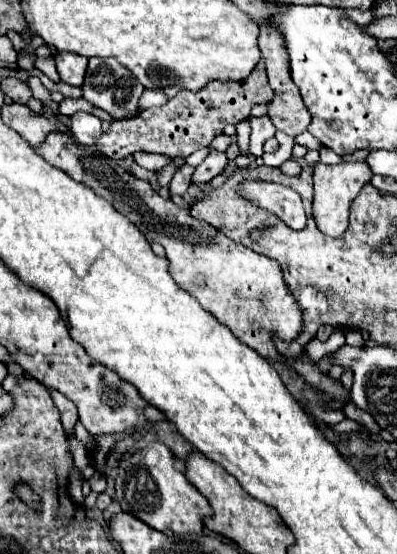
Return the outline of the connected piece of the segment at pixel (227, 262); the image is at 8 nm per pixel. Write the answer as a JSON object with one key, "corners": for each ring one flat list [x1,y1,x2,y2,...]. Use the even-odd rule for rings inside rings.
{"corners":[[50,132,44,144,34,150,76,182,86,184,98,196,106,198,120,214,136,224,148,242,162,244,170,262,170,274,176,284,190,292,204,310,216,316,216,320,228,326,238,340,242,340,246,346,252,346,264,358,282,360,274,348,272,336,294,340,302,330,302,312,286,288,280,264,276,260,256,254,254,250,232,242,216,228,192,218,186,208,176,206,170,198,162,198,150,188,148,182,126,172,116,164,116,160,92,150,92,146,78,144,66,132],[198,276,204,276,202,284,196,284]]}

